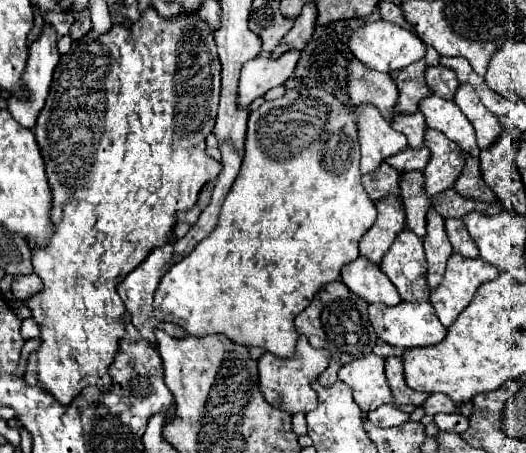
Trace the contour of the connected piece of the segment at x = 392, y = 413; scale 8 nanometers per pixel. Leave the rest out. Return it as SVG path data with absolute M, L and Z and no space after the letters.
M381 405L379 409L367 413L367 419L375 425L375 427L397 427L409 421L409 415L403 413L399 407L395 405Z

